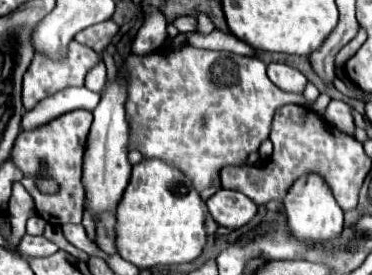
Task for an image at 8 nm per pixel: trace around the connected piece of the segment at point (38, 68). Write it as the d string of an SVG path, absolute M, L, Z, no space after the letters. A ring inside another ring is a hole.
M73 41L69 45L67 61L53 63L53 61L43 61L43 57L35 57L23 77L23 107L33 109L41 99L45 99L65 87L83 87L87 71L93 69L97 63L99 63L99 55L93 49L89 49L87 45L81 45L77 41Z

